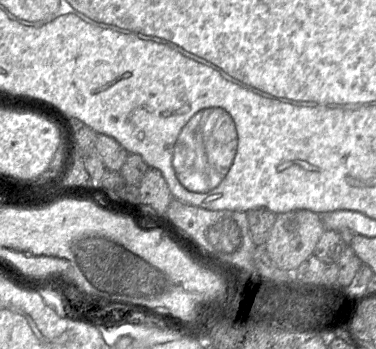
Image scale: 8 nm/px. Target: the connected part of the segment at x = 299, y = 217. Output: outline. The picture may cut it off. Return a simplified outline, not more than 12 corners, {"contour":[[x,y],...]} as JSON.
{"contour":[[309,210],[276,215],[264,250],[294,272],[326,229]]}

